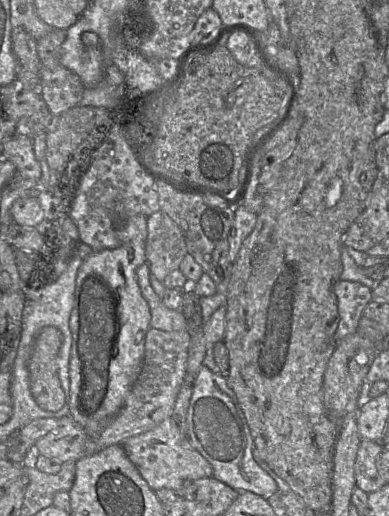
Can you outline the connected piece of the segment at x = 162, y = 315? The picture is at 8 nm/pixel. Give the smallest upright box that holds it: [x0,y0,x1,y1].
[136,263,183,331]

